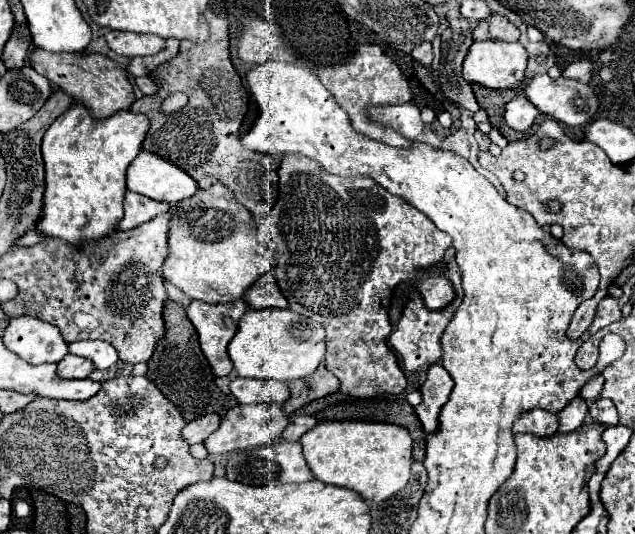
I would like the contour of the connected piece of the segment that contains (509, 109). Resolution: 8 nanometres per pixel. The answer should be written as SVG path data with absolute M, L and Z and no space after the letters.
M518 93L510 103L506 103L506 123L516 131L528 131L538 115L538 109L528 101L524 93Z

